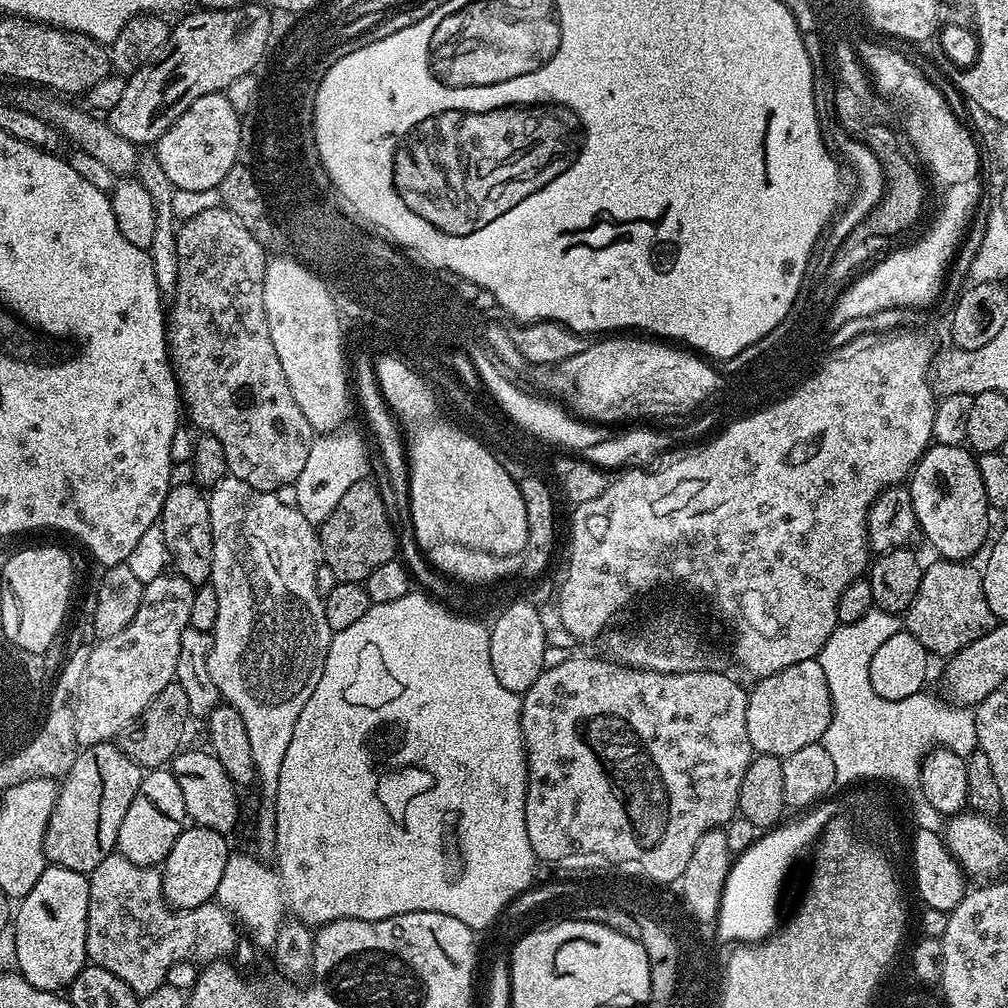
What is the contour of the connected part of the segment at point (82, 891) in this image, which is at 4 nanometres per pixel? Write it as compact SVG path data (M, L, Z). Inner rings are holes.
M55 866L45 867L42 878L19 901L14 912L16 929L15 967L21 976L38 986L38 990L63 993L74 982L75 976L85 968L88 960L86 950L86 922L90 886L83 872L66 870Z

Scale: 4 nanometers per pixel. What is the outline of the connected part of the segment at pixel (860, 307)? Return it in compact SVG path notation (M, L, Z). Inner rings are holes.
M944 204L936 212L928 232L904 248L890 253L882 263L865 271L836 300L826 322L831 329L850 322L876 316L894 307L927 307L938 294L946 268L953 258L962 234L973 217L976 207L972 204Z

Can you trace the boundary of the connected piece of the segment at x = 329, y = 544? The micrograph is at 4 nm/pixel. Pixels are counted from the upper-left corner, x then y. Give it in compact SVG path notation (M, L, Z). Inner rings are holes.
M365 478L354 482L342 502L334 506L334 514L319 525L320 554L323 563L328 563L337 581L345 584L359 584L382 562L397 559L397 532L392 523L389 505L384 505L384 496Z

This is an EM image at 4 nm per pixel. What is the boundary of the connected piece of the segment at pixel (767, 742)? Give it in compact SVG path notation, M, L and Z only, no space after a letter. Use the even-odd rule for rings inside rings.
M819 659L786 666L786 670L778 670L778 674L757 679L753 684L756 685L748 692L746 706L746 734L752 743L753 753L783 758L794 754L794 750L802 750L802 746L819 744L823 741L824 731L832 717L832 703L830 690L826 686L826 674L822 674Z

